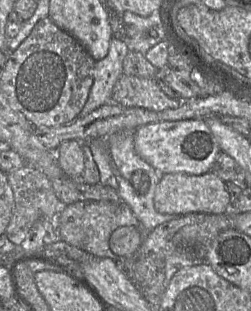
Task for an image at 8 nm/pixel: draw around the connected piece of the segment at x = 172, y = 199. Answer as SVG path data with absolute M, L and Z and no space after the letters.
M212 172L202 175L168 173L155 188L154 208L161 214L183 216L190 213L223 214L230 212L230 195L225 182Z

